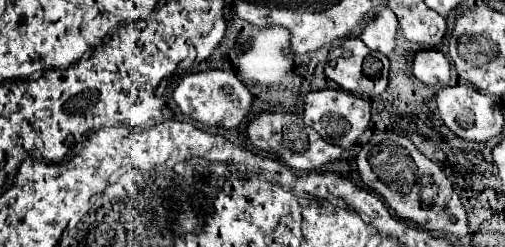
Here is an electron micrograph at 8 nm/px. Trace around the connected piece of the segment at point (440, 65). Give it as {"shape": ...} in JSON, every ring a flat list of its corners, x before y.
{"shape":[[422,49,414,55,412,73,422,83,442,87,450,83,450,63,438,49]]}

